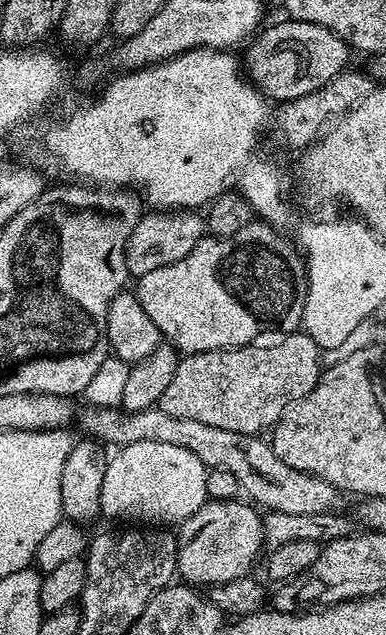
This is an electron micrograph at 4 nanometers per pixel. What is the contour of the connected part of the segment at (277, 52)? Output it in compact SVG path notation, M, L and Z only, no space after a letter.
M289 18L287 22L276 23L273 27L265 26L247 44L248 52L242 55L242 67L252 86L265 99L277 104L306 97L306 93L320 89L322 85L326 85L326 81L338 77L349 66L348 44L330 29L293 18Z

